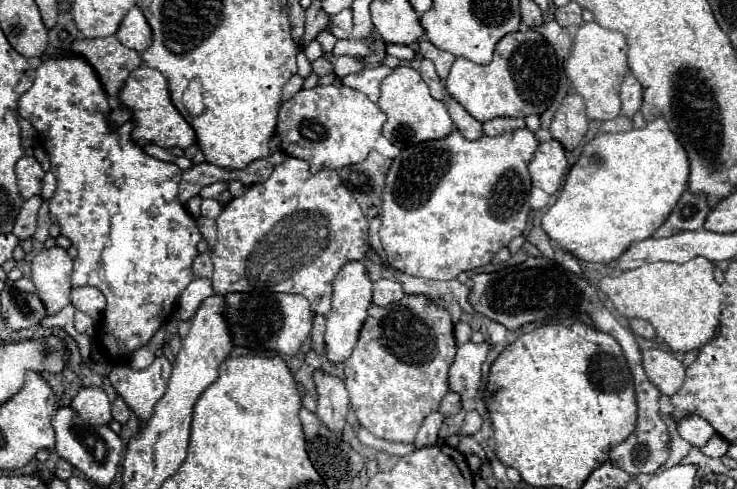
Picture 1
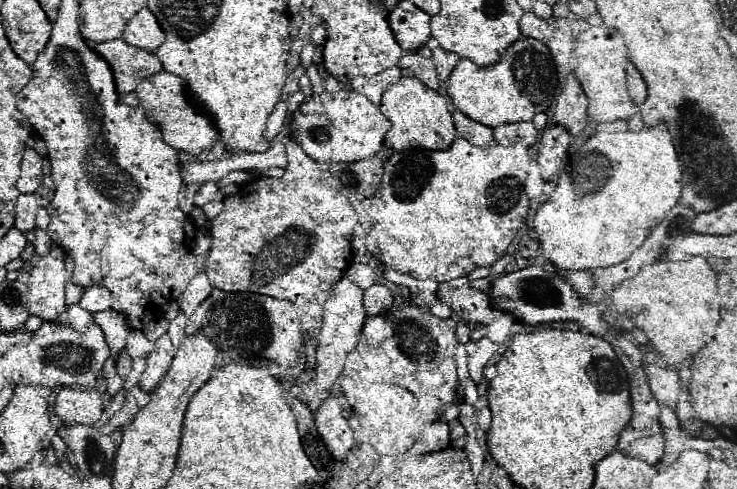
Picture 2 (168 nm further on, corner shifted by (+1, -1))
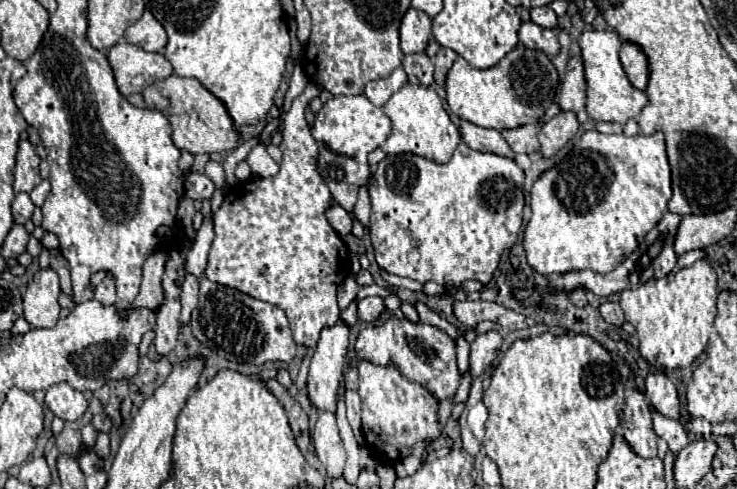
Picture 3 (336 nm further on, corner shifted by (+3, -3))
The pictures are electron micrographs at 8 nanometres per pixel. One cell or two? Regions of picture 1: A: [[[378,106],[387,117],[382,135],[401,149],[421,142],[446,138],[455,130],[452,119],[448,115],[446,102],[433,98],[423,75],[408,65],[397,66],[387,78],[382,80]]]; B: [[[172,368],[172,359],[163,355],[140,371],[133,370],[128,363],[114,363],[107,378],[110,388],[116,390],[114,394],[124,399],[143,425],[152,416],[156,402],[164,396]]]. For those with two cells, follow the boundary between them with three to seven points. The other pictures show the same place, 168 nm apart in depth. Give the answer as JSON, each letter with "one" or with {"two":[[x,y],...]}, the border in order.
{"A":"one","B":"one"}

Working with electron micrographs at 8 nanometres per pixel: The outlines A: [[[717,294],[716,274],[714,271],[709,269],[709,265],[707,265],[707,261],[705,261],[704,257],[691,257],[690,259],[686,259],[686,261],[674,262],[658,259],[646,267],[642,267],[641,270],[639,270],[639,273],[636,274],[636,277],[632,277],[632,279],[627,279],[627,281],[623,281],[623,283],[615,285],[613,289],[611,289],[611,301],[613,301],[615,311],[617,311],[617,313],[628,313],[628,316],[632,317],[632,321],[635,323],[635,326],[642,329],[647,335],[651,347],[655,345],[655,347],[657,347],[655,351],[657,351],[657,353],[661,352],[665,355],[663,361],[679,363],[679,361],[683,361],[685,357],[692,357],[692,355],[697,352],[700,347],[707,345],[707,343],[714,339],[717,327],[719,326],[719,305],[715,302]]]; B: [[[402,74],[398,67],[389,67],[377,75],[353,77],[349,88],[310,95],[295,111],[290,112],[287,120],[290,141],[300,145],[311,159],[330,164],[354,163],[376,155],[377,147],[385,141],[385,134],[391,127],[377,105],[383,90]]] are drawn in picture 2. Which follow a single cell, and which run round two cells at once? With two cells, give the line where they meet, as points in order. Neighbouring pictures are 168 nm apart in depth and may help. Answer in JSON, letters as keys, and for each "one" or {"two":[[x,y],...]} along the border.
{"A":"one","B":{"two":[[349,88],[364,94],[376,105]]}}

